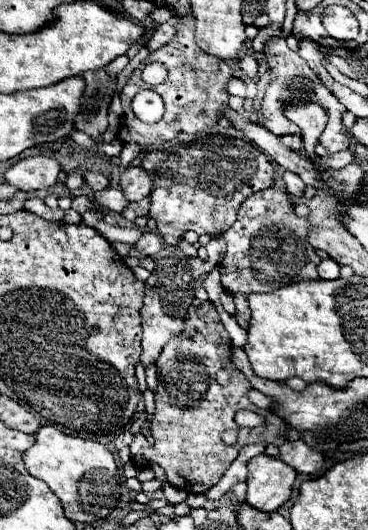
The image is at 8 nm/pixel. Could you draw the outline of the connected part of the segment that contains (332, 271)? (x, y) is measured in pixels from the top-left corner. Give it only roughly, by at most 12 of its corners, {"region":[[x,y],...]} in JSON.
{"region":[[324,259],[318,267],[320,279],[338,279],[340,265]]}

